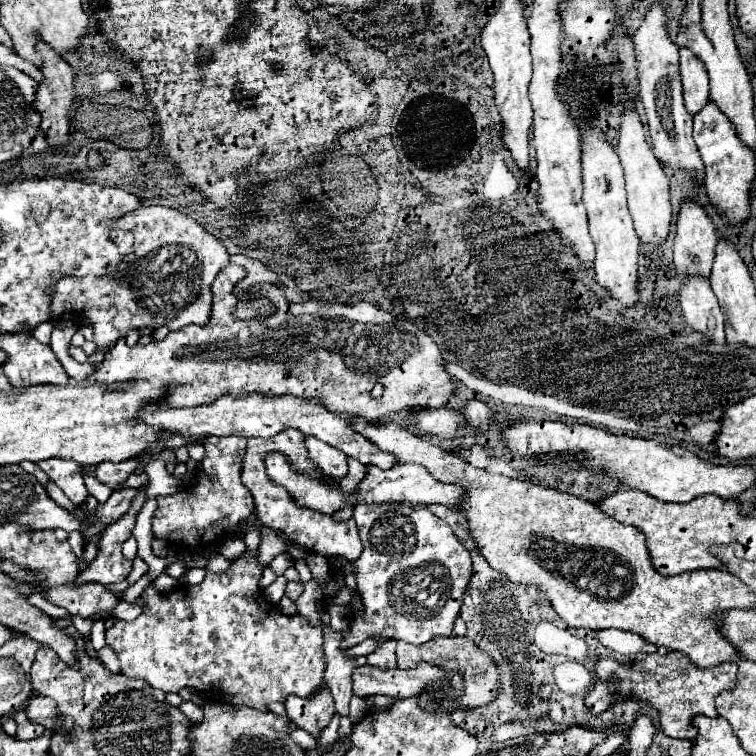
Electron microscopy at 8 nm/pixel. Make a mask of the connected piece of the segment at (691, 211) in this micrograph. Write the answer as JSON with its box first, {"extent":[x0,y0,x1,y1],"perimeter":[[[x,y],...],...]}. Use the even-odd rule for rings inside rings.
{"extent":[673,198,717,278],"perimeter":[[[693,198],[681,200],[681,208],[677,212],[677,222],[675,222],[675,240],[673,240],[673,264],[675,264],[677,276],[679,278],[685,278],[687,274],[709,276],[713,266],[713,256],[715,256],[715,244],[717,244],[715,228],[705,208]]]}

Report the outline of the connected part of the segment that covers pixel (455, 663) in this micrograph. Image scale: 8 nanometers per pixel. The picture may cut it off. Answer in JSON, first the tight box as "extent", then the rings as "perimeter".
{"extent":[397,636,499,708],"perimeter":[[[441,636],[441,638],[433,638],[421,646],[413,646],[409,642],[397,642],[397,662],[399,668],[413,668],[419,662],[431,662],[437,666],[445,666],[445,670],[459,670],[465,676],[465,692],[459,698],[459,706],[461,708],[477,708],[477,706],[485,706],[487,702],[491,702],[497,692],[499,692],[499,666],[497,662],[481,648],[477,648],[473,644],[473,640],[469,640],[467,636]]]}

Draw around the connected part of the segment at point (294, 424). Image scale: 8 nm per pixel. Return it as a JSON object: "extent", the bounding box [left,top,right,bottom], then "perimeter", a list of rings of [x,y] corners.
{"extent":[141,394,397,470],"perimeter":[[[223,394],[213,404],[203,404],[195,408],[145,408],[141,410],[141,422],[149,426],[161,426],[169,430],[169,434],[179,434],[183,438],[189,436],[243,436],[243,438],[271,438],[285,428],[297,428],[307,436],[315,436],[321,442],[335,446],[337,450],[345,452],[347,456],[359,460],[361,464],[373,464],[383,470],[397,466],[397,458],[389,452],[381,452],[369,438],[361,436],[353,426],[327,410],[317,398],[293,398],[293,396],[277,396],[267,398],[265,394],[245,394],[243,398],[231,398],[231,394]]]}

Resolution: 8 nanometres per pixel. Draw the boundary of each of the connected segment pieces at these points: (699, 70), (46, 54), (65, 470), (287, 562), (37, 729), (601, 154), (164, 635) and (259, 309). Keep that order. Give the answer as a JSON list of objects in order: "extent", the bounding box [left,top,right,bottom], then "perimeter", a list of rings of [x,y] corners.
[{"extent":[679,48,709,114],"perimeter":[[[679,48],[679,56],[685,108],[689,114],[697,114],[709,102],[709,76],[703,62],[691,50]]]},{"extent":[33,42,75,146],"perimeter":[[[37,42],[37,52],[43,58],[43,64],[39,66],[39,72],[43,74],[43,82],[37,84],[37,92],[35,92],[37,100],[33,100],[33,106],[41,114],[41,130],[47,136],[49,146],[59,146],[67,142],[67,132],[69,132],[67,116],[69,116],[71,102],[75,98],[75,90],[73,90],[75,72],[51,46],[45,46],[45,42]]]},{"extent":[41,460,87,504],"perimeter":[[[45,460],[41,462],[41,470],[65,492],[65,496],[75,504],[83,504],[87,498],[87,488],[83,484],[81,466],[69,460]]]},{"extent":[269,552,293,574],"perimeter":[[[287,552],[275,556],[273,562],[269,564],[269,568],[271,568],[275,574],[283,574],[289,566],[293,566],[293,558],[291,558],[291,554],[287,554]]]},{"extent":[15,712,45,740],"perimeter":[[[17,712],[17,714],[15,714],[15,722],[17,722],[17,738],[19,738],[19,740],[37,738],[37,736],[41,736],[43,730],[45,730],[41,724],[29,722],[23,712]]]},{"extent":[581,120,639,308],"perimeter":[[[589,120],[583,124],[583,136],[581,136],[581,176],[583,176],[583,204],[587,208],[589,216],[589,232],[595,242],[595,262],[593,270],[597,276],[597,282],[609,290],[611,296],[615,296],[625,308],[631,308],[639,302],[637,296],[637,256],[639,256],[639,238],[633,230],[633,220],[627,210],[627,196],[625,196],[625,178],[623,168],[617,158],[615,148],[607,142],[605,134],[595,126],[595,120]]]},{"extent":[105,550,325,712],"perimeter":[[[245,550],[237,560],[233,560],[231,568],[227,572],[221,574],[213,574],[207,572],[205,580],[197,586],[179,586],[173,592],[161,596],[155,594],[153,586],[147,586],[145,592],[141,594],[141,598],[145,600],[143,606],[143,614],[133,621],[115,620],[115,624],[105,632],[105,640],[107,646],[113,648],[113,652],[117,654],[119,666],[121,666],[121,674],[129,676],[129,678],[143,678],[145,682],[149,682],[153,688],[159,688],[163,692],[179,692],[181,688],[189,686],[195,688],[199,692],[211,692],[211,698],[215,702],[227,702],[227,704],[235,704],[235,706],[249,706],[249,708],[257,708],[261,712],[269,712],[269,704],[271,702],[285,702],[289,694],[297,694],[297,696],[309,696],[313,694],[313,690],[317,690],[317,686],[321,686],[323,682],[323,672],[325,672],[325,660],[323,660],[323,650],[321,650],[321,628],[309,626],[301,616],[285,616],[279,608],[273,608],[265,598],[263,592],[259,588],[259,578],[261,578],[263,566],[257,560],[257,552],[249,552]]]},{"extent":[233,296,275,320],"perimeter":[[[257,296],[257,298],[239,300],[237,306],[233,308],[233,316],[241,320],[255,320],[255,318],[265,318],[273,314],[273,310],[275,306],[265,296]]]}]

